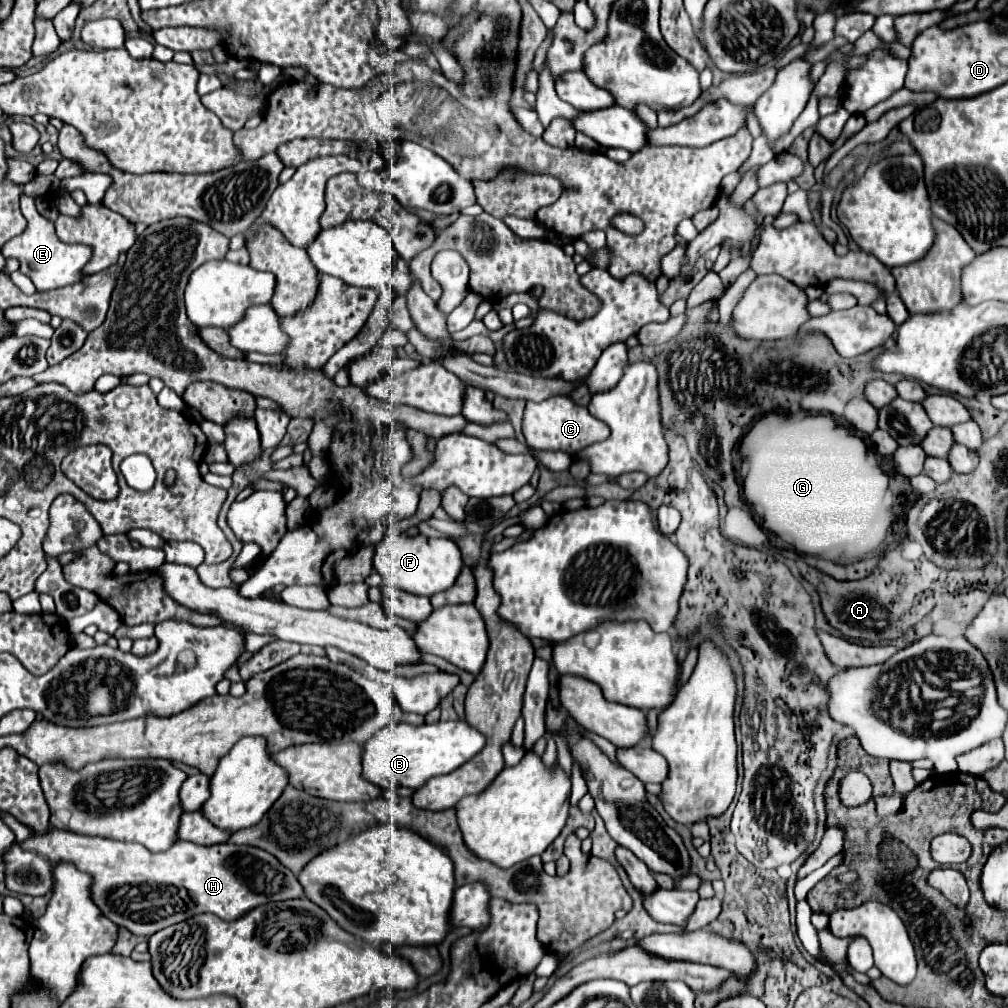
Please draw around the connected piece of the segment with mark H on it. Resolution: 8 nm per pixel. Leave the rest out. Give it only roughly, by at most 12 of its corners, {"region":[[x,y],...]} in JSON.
{"region":[[48,829],[12,843],[4,885],[92,875],[102,915],[146,937],[304,897],[274,855]]}

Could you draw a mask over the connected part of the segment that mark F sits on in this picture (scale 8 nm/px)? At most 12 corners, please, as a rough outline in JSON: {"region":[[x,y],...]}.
{"region":[[386,535],[372,567],[412,595],[454,585],[462,553],[450,539]]}

